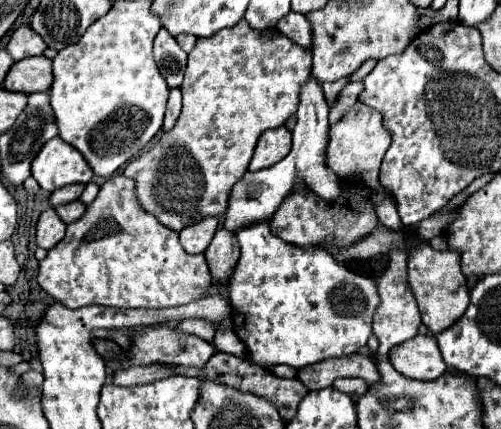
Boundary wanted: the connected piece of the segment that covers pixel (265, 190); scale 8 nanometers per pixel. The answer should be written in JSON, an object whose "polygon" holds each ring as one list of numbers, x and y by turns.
{"polygon":[[311,78,309,84,305,84,305,88,301,90,301,102,299,102,299,110,297,110,297,126,293,128,291,152,281,162,277,162,269,168,263,168,259,172,245,172,245,176,241,176,241,180,237,180,237,184,231,188,223,226,235,234,251,224,269,220,277,212,281,202,299,184,305,184,321,198,327,198,327,200,335,198,341,192,341,188,339,188,339,176,333,174,325,162,327,144,329,144,329,106,323,98,321,84,315,78]]}

